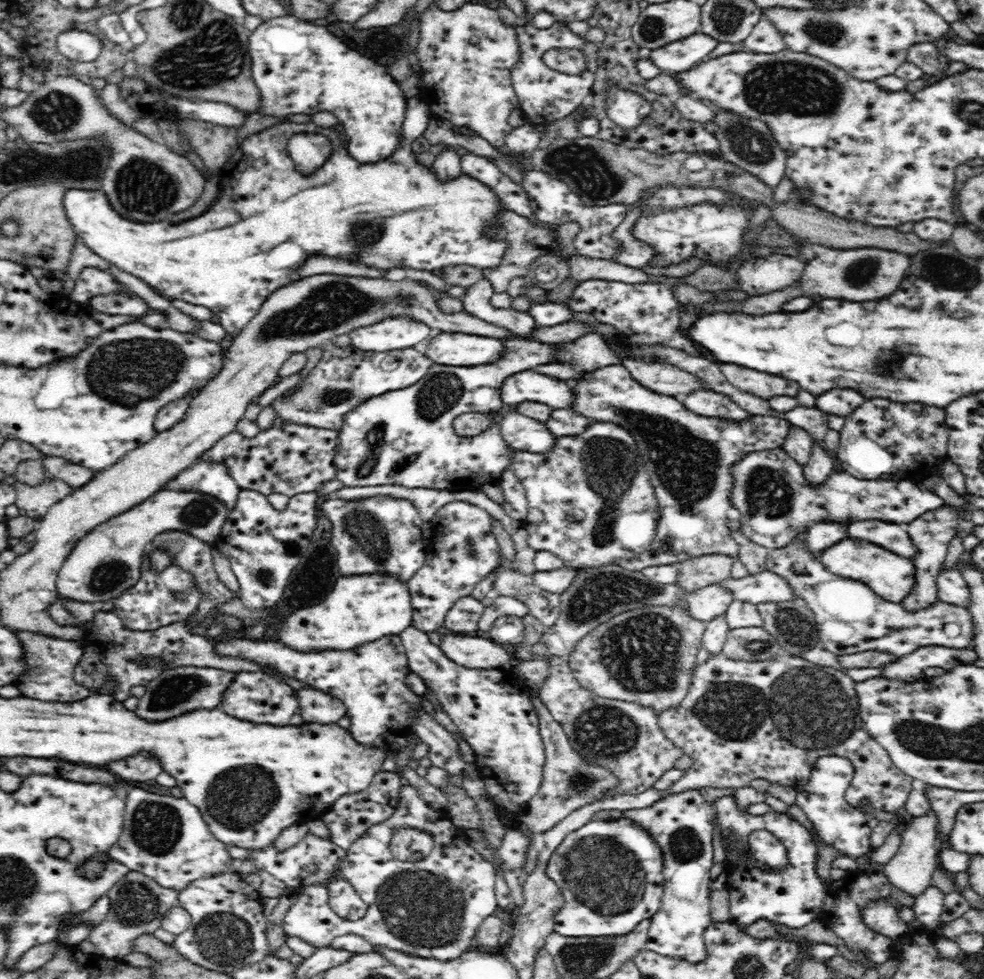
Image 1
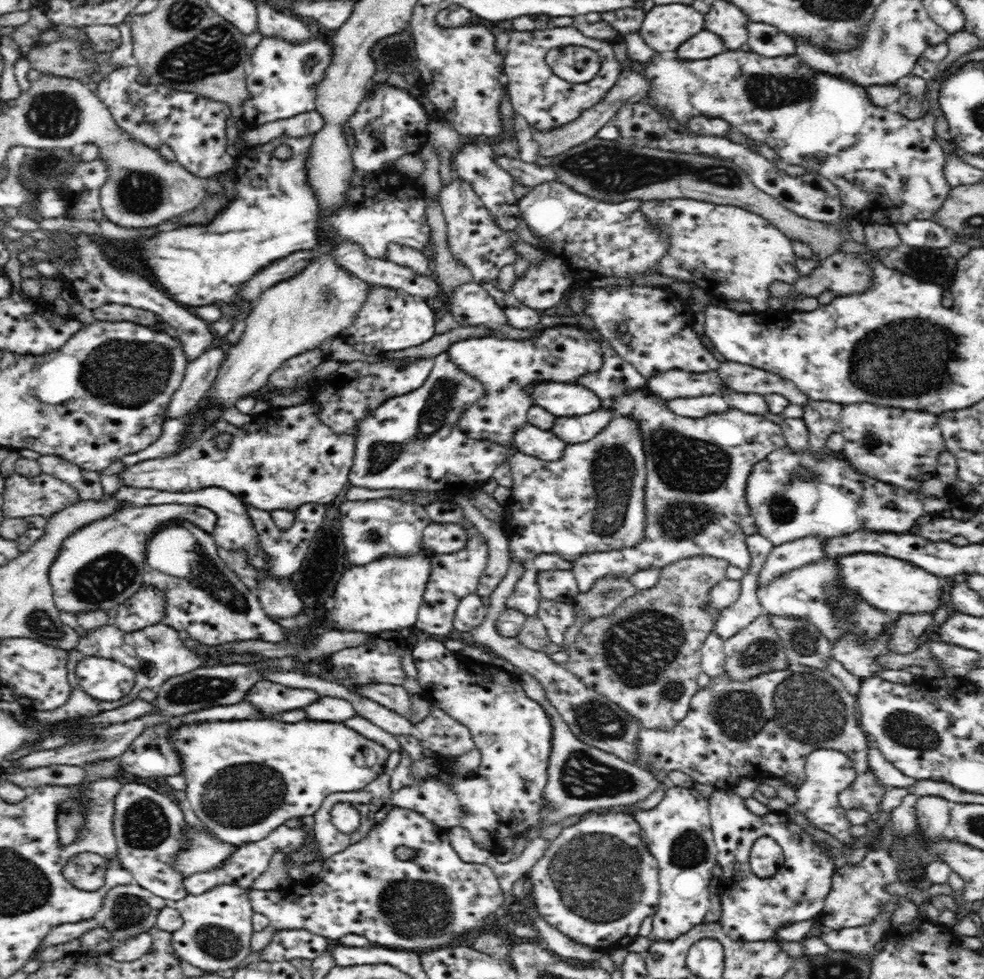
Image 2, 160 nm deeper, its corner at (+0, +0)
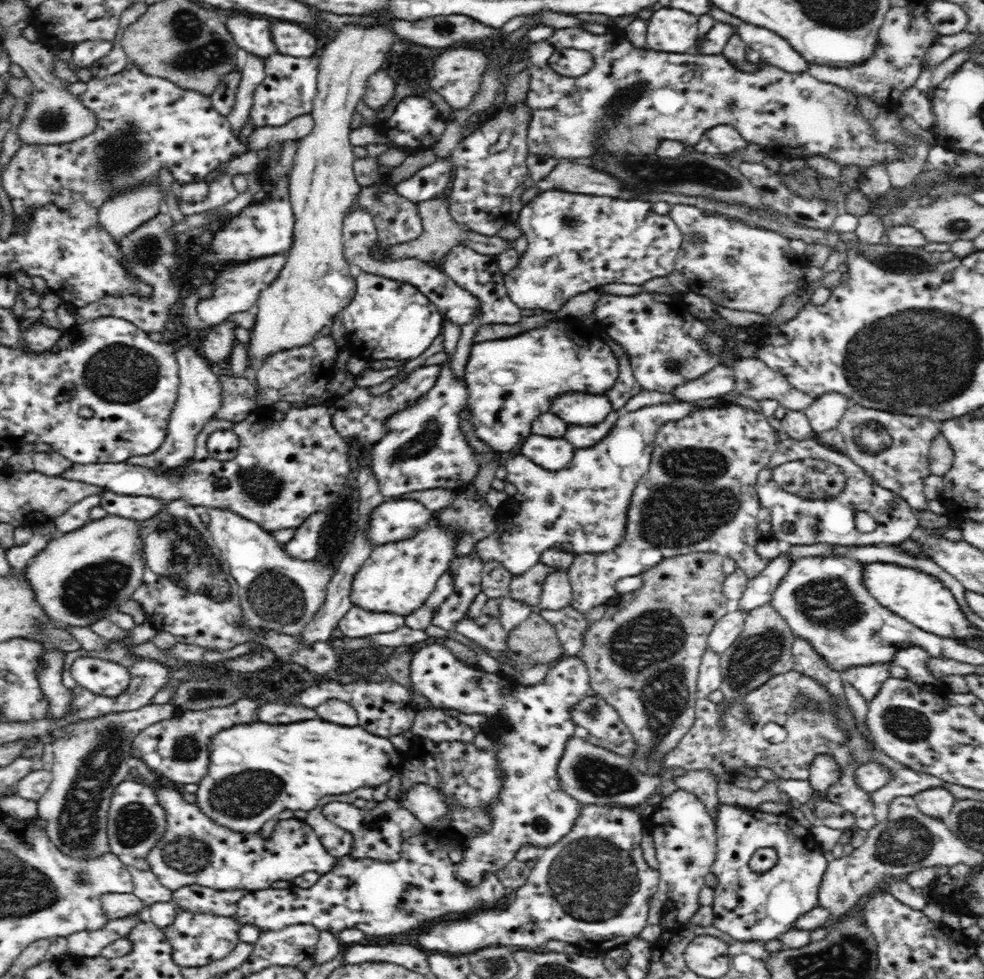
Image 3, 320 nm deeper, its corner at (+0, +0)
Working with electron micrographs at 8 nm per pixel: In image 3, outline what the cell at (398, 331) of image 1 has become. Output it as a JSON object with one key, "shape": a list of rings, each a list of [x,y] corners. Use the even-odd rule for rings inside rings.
{"shape":[[[360,271],[354,277],[354,283],[356,283],[354,298],[348,302],[348,306],[345,306],[339,315],[347,332],[345,348],[356,358],[363,358],[367,362],[388,359],[398,361],[404,365],[428,350],[432,341],[443,331],[443,322],[445,321],[443,314],[413,284],[364,271]]]}

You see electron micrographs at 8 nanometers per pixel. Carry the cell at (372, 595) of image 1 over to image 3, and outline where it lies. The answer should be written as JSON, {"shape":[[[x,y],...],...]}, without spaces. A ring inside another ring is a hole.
{"shape":[[[430,516],[424,528],[416,530],[411,538],[374,547],[352,581],[351,601],[365,610],[393,612],[407,617],[424,604],[437,580],[458,557],[456,546],[460,544],[460,536],[459,530],[443,526],[438,516]]]}

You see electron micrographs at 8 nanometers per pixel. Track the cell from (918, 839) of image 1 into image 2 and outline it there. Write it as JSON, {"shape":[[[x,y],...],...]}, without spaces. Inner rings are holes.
{"shape":[[[921,796],[916,803],[917,824],[927,840],[938,840],[950,822],[950,802],[942,796]]]}

